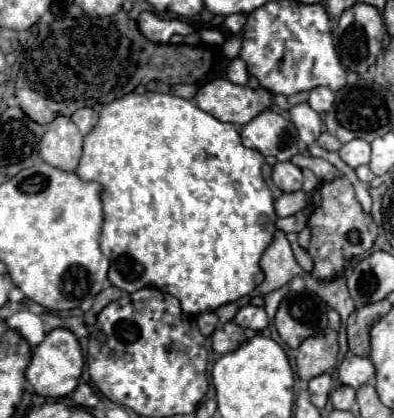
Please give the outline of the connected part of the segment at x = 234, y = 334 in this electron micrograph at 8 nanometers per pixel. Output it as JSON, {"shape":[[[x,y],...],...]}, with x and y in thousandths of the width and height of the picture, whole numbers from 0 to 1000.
{"shape":[[[591,768],[556,778],[541,801],[536,801],[536,830],[546,844],[581,844],[596,840],[617,816],[622,816],[622,792],[612,782],[602,782]]]}

